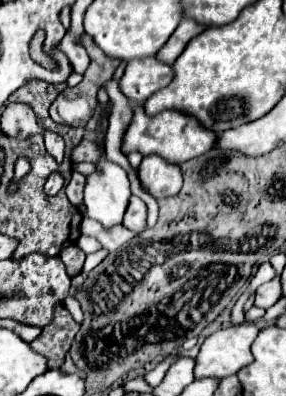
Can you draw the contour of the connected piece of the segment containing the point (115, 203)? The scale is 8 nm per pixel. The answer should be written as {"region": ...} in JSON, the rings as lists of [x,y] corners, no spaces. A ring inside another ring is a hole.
{"region":[[[102,153],[98,171],[88,175],[88,183],[84,189],[86,217],[102,223],[102,227],[106,229],[120,225],[130,195],[132,193],[126,171],[108,161]]]}

